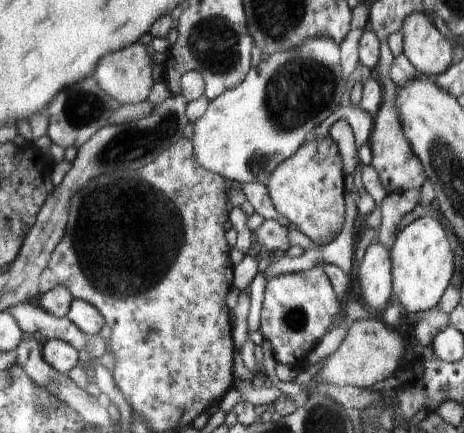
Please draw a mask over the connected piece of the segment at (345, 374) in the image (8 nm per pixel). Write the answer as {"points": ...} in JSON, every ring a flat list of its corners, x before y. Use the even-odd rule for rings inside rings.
{"points":[[366,315,363,319,349,322,342,343,327,357,314,381,336,387,354,386,367,389,378,381,388,379,397,370,404,360,404,349,404,339,397,330,375,320,372,315]]}

